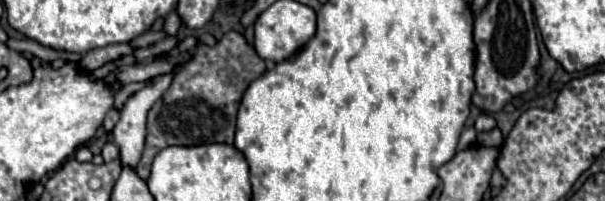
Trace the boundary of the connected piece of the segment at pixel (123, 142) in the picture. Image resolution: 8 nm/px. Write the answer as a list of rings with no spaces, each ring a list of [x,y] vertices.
[[[179,68],[161,78],[157,76],[151,86],[145,86],[127,100],[121,112],[121,120],[115,126],[115,144],[119,146],[119,158],[123,168],[137,168],[145,144],[147,112],[153,106],[153,102],[159,100],[159,96],[169,88],[175,72],[179,72]]]

